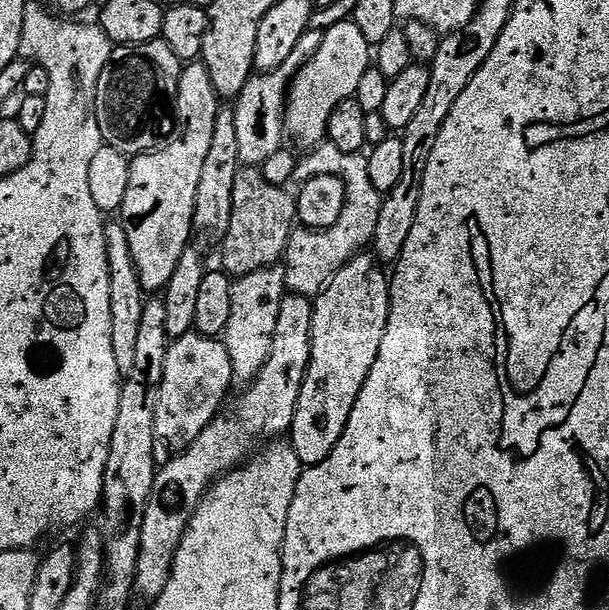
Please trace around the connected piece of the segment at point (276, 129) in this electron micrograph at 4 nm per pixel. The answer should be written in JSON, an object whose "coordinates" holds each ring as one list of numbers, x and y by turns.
{"coordinates":[[309,28,298,40,298,48,286,56,286,60,277,70,265,70,253,73,246,88,234,99,234,125,238,132,238,156,241,163,256,168,267,162,268,158,281,153,280,141,286,138,285,102,288,98,289,82,296,71,307,64,322,44,325,31]]}

